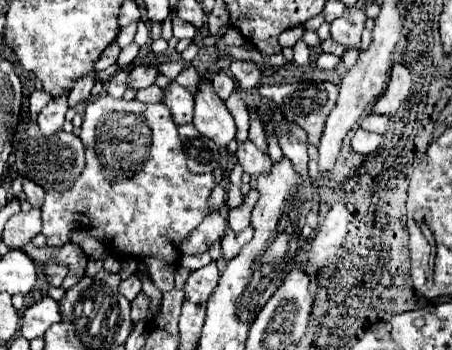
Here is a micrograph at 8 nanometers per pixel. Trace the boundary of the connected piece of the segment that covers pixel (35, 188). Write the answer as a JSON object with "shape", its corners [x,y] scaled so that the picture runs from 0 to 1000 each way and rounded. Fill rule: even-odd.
{"shape":[[[55,511],[55,517],[51,517],[51,546],[55,546],[55,557],[60,557],[60,574],[64,574],[73,591],[86,591],[86,597],[91,597],[91,586],[95,586],[95,557],[100,557],[95,534],[86,534],[82,523],[69,523],[64,511]]]}

